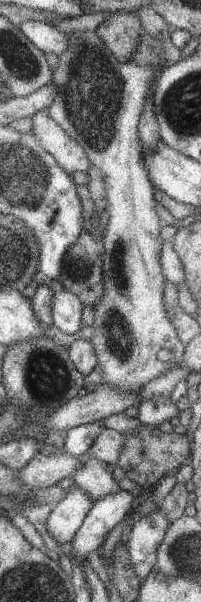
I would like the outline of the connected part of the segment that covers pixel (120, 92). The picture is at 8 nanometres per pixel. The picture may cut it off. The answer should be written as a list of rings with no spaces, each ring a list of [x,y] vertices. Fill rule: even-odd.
[[[76,31],[68,34],[69,44],[68,47],[60,54],[58,57],[58,65],[54,72],[52,72],[51,83],[57,88],[56,97],[53,98],[53,102],[46,108],[46,113],[56,122],[64,131],[65,134],[69,135],[69,138],[75,140],[75,142],[85,151],[87,158],[91,165],[98,168],[98,171],[102,172],[102,177],[104,178],[104,189],[106,190],[106,201],[107,206],[105,211],[108,214],[107,224],[100,228],[101,242],[103,243],[102,250],[102,277],[104,282],[104,294],[100,299],[97,307],[93,307],[94,321],[92,327],[94,333],[90,338],[90,342],[93,346],[94,354],[96,355],[96,364],[101,369],[102,379],[101,383],[113,386],[114,389],[120,389],[122,393],[125,391],[131,391],[134,389],[140,389],[147,382],[152,381],[153,378],[159,376],[159,374],[165,373],[170,369],[173,369],[182,358],[185,346],[177,339],[175,328],[173,328],[172,323],[167,319],[166,311],[164,310],[163,303],[163,289],[164,282],[166,280],[162,273],[162,266],[159,264],[158,254],[162,248],[163,241],[159,237],[159,217],[155,213],[153,208],[156,204],[153,199],[154,186],[152,182],[149,182],[145,167],[143,166],[142,156],[140,155],[140,144],[138,142],[138,130],[137,123],[139,120],[139,115],[141,114],[143,103],[148,93],[148,90],[153,86],[154,74],[156,69],[150,64],[138,65],[135,61],[127,62],[117,62],[115,57],[109,52],[109,49],[99,37],[95,34],[95,31]]]

